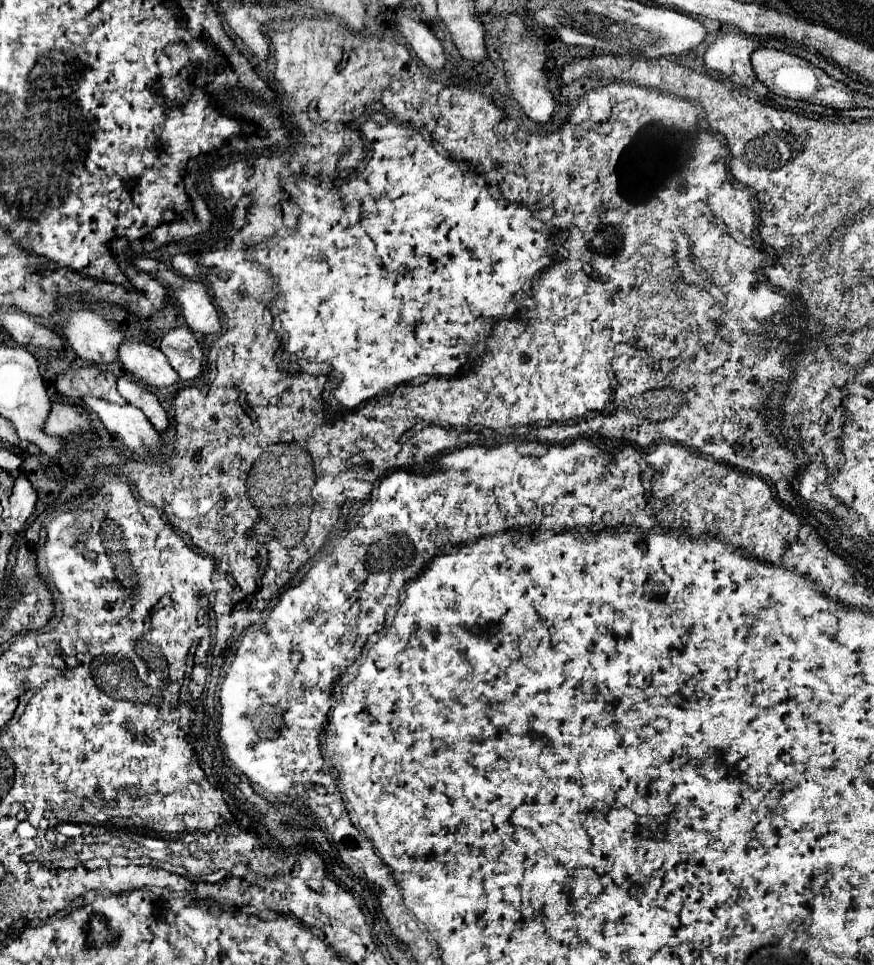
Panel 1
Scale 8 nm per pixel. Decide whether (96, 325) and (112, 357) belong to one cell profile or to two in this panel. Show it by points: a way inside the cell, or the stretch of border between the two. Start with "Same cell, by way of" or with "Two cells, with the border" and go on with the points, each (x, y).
Same cell, by way of (102, 342)

